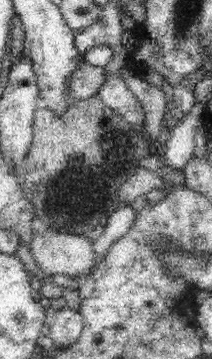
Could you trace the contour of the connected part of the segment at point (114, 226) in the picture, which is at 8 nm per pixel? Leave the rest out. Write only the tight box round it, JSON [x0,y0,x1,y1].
[95,205,137,264]

